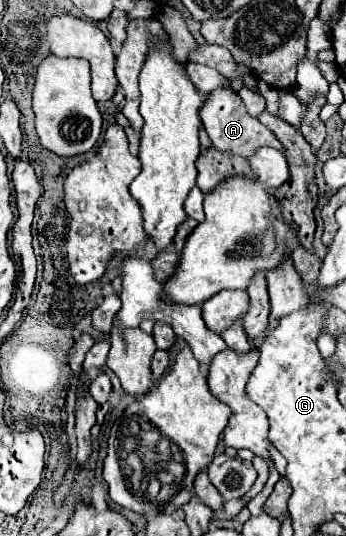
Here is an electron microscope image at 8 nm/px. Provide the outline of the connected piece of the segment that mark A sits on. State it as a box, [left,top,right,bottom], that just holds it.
[201,88,285,158]

